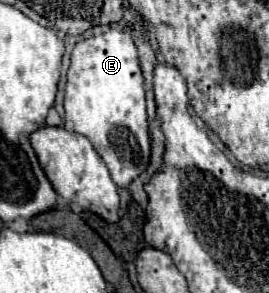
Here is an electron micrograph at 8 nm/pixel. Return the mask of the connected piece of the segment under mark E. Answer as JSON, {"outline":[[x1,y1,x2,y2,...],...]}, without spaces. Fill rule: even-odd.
{"outline":[[107,29,99,35,79,41,71,51,71,65,67,71,65,85,65,129,85,135,97,153,103,157,111,171,111,179,117,187,129,187,129,183,145,171,149,159,149,131,147,131,147,111,143,93,143,73,139,69,137,47,125,31]]}

